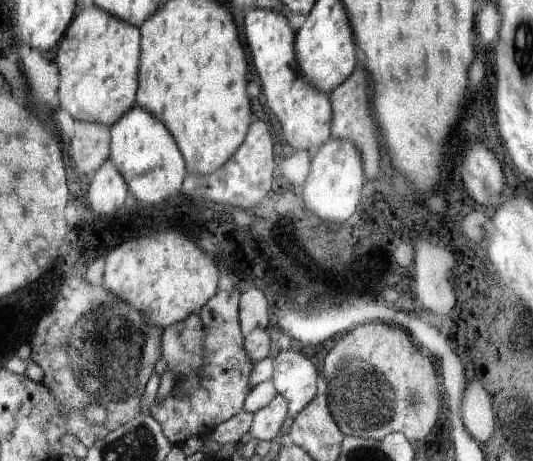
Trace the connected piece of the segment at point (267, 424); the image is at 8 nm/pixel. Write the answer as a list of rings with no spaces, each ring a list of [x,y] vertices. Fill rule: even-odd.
[[[276,394],[269,405],[254,413],[250,428],[251,437],[259,441],[272,441],[279,435],[284,419],[288,417],[287,401],[280,394]]]

